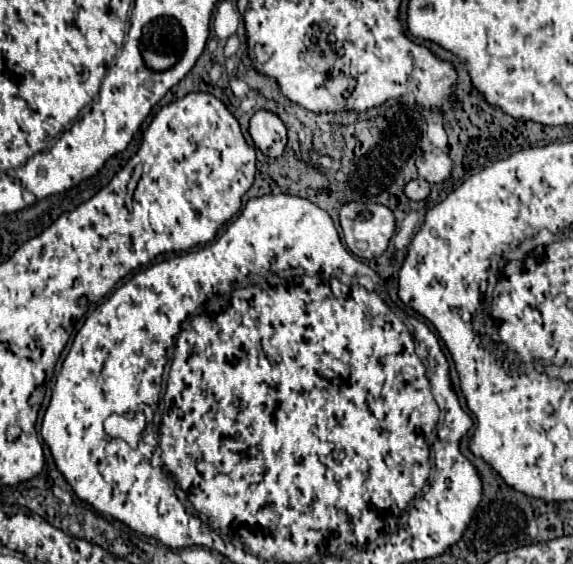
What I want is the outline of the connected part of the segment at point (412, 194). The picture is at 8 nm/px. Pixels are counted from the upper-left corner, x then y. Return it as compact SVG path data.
M414 178L404 186L404 194L410 200L424 200L430 194L430 186L428 186L428 182L424 178Z

